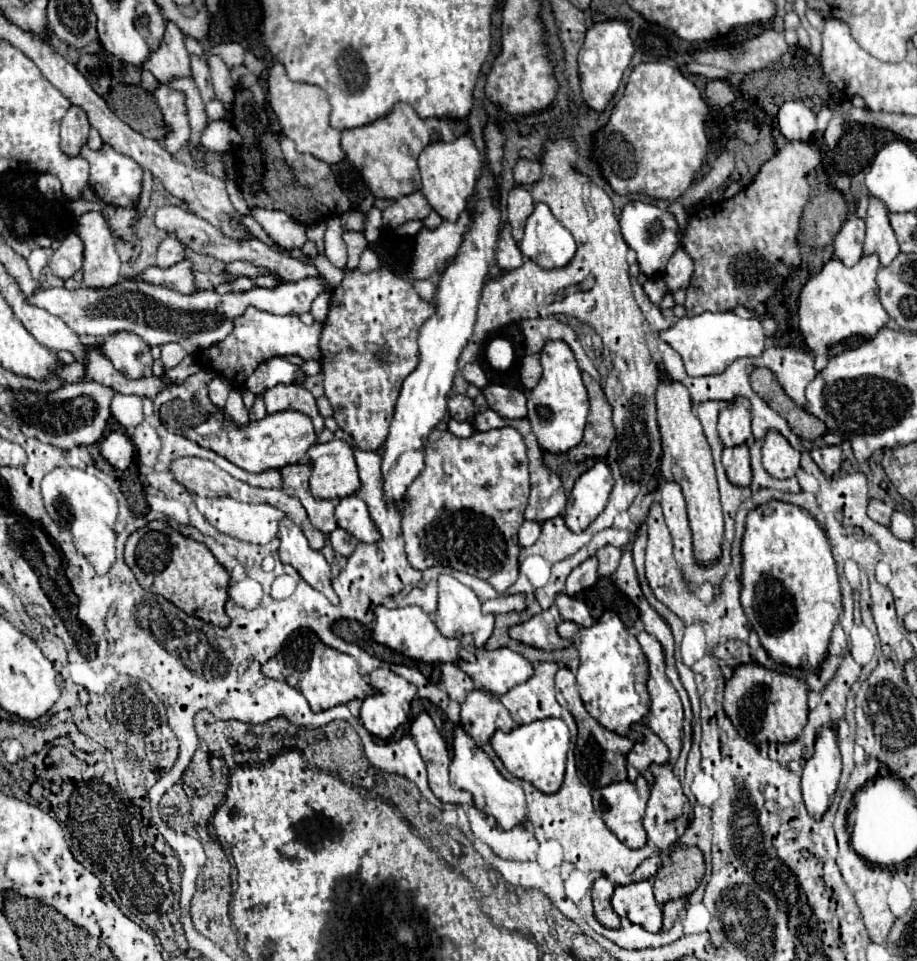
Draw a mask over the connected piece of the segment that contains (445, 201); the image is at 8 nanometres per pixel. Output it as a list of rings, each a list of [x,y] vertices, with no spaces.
[[[460,136],[452,142],[432,142],[420,152],[418,168],[422,176],[422,192],[430,206],[444,220],[454,222],[466,210],[468,200],[472,198],[476,182],[482,174],[482,166],[482,156],[470,136]]]

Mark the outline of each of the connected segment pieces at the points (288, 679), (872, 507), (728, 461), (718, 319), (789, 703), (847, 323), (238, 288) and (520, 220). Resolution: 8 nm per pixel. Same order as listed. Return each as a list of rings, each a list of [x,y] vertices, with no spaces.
[[[296,630],[284,642],[282,650],[262,666],[262,674],[296,688],[308,700],[314,712],[346,704],[354,698],[364,700],[366,696],[374,694],[372,686],[358,672],[358,662],[352,656],[326,646],[312,630]]]
[[[872,498],[870,504],[868,504],[868,516],[870,516],[872,520],[888,526],[888,524],[890,524],[890,516],[892,516],[892,508],[890,508],[888,504],[884,504],[882,500]]]
[[[748,444],[734,446],[734,448],[724,448],[724,452],[722,452],[722,464],[726,468],[728,480],[734,486],[748,486],[752,482]]]
[[[704,312],[700,316],[684,316],[672,328],[660,332],[660,338],[682,356],[688,376],[720,374],[738,358],[760,356],[766,344],[762,322],[758,318],[740,318],[734,312]]]
[[[742,664],[734,670],[724,690],[724,712],[736,726],[742,738],[752,744],[764,742],[794,742],[808,720],[808,686],[790,674],[766,670],[758,664]]]
[[[876,254],[862,256],[856,266],[844,266],[838,258],[832,258],[824,264],[824,268],[814,274],[802,288],[798,300],[798,316],[800,316],[800,332],[814,352],[816,370],[826,368],[828,348],[850,338],[850,336],[874,336],[888,322],[888,314],[878,298],[876,272],[880,262]]]
[[[234,278],[232,282],[220,284],[216,288],[218,294],[226,294],[226,292],[244,292],[244,290],[252,290],[256,286],[256,282],[252,278]]]
[[[516,186],[514,190],[510,190],[510,194],[508,194],[508,222],[512,224],[512,236],[516,242],[522,240],[524,224],[526,224],[526,218],[532,214],[532,210],[534,210],[534,200],[524,186]]]

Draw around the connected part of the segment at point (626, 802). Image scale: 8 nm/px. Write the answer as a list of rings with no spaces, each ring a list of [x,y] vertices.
[[[638,776],[634,782],[614,782],[606,788],[600,788],[594,792],[594,808],[596,814],[604,820],[604,824],[618,836],[620,842],[624,842],[630,848],[642,848],[646,844],[646,830],[642,826],[646,802],[650,796],[650,786],[644,780],[644,776]]]

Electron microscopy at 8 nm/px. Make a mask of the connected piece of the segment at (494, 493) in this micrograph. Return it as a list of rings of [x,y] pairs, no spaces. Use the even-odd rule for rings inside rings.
[[[506,426],[488,432],[474,432],[470,438],[462,440],[452,436],[448,430],[434,428],[426,446],[426,468],[410,484],[408,500],[402,506],[402,534],[410,564],[416,570],[426,570],[438,564],[452,566],[486,580],[500,594],[506,592],[518,578],[518,528],[524,522],[528,494],[528,458],[518,430]]]

